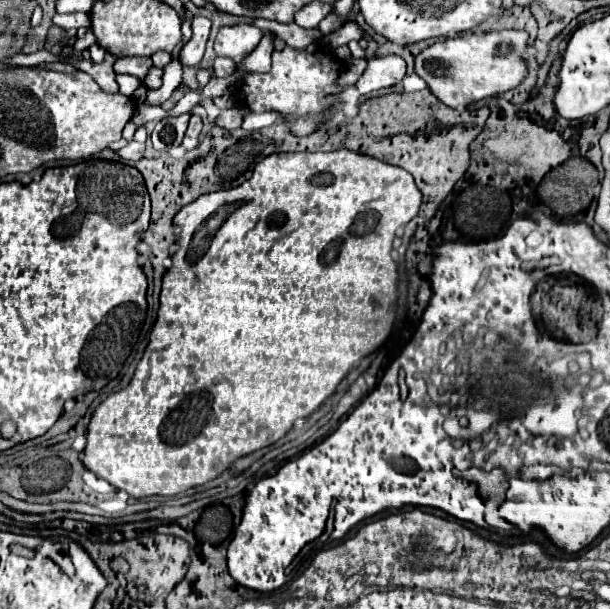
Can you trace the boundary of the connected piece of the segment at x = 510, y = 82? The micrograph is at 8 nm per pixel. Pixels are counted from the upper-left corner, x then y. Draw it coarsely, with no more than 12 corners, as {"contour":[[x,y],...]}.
{"contour":[[528,32],[438,40],[416,56],[444,104],[514,90]]}

